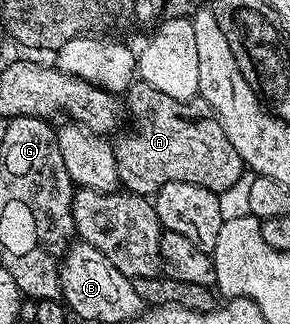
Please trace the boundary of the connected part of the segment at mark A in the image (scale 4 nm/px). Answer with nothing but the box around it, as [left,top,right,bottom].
[111,81,243,197]

